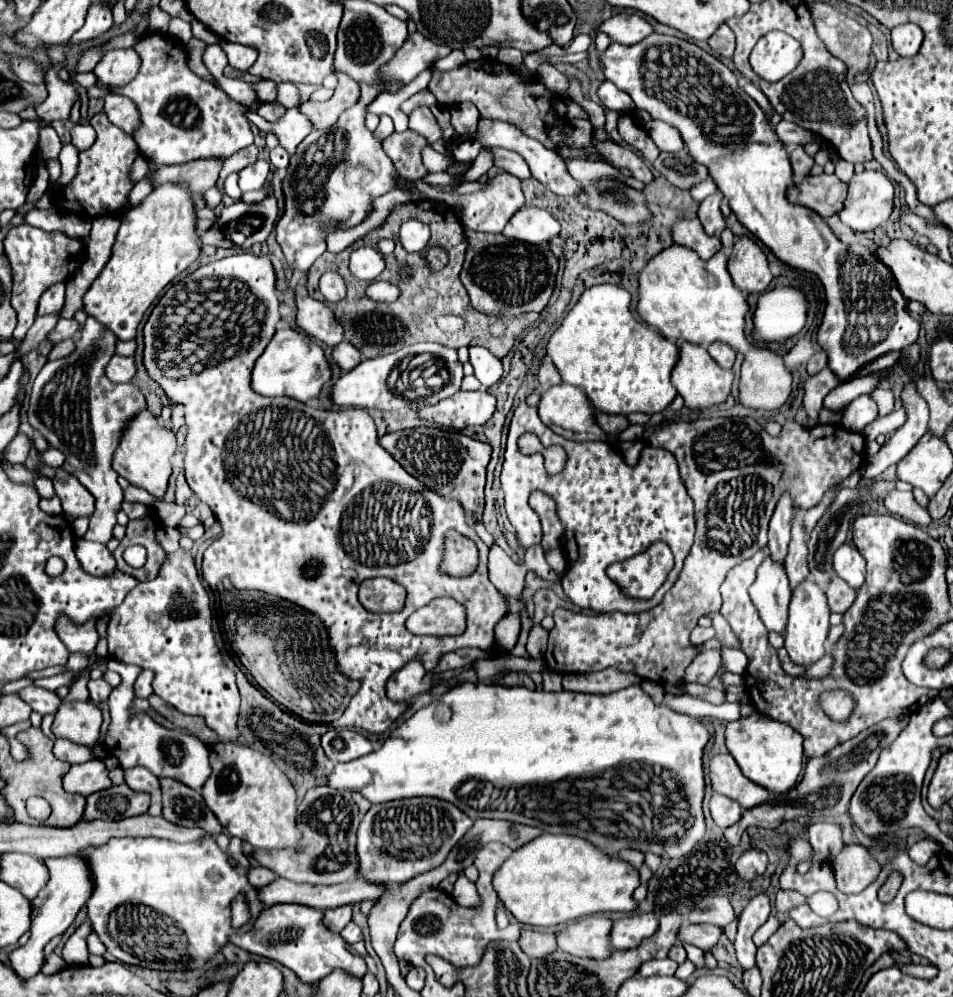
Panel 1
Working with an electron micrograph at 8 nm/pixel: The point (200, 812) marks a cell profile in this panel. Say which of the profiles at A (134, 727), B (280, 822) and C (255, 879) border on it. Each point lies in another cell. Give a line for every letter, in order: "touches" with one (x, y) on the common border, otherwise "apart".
A: touches (181, 782)
B: touches (211, 810)
C: apart

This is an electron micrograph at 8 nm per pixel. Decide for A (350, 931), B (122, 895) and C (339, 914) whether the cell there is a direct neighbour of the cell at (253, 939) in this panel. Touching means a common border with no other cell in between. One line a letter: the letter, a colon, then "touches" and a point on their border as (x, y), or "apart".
A: touches (344, 939)
B: touches (247, 930)
C: touches (327, 926)

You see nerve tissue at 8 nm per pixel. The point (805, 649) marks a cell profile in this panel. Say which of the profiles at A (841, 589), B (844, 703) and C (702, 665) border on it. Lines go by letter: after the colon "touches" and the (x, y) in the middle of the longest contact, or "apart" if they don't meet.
A: touches (827, 602)
B: apart
C: apart

